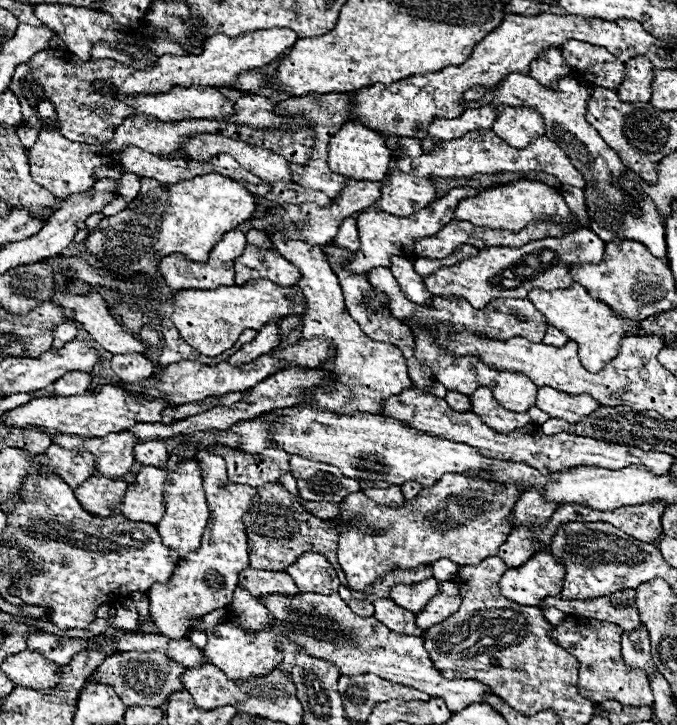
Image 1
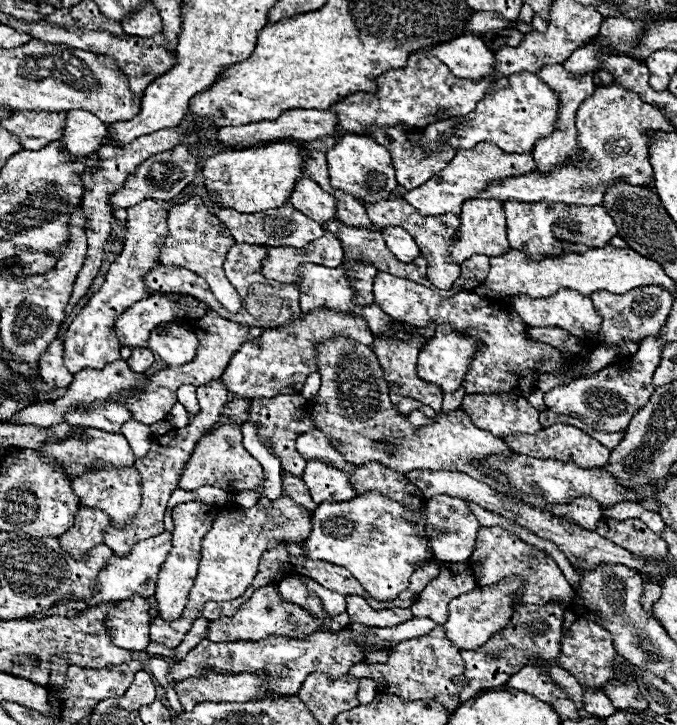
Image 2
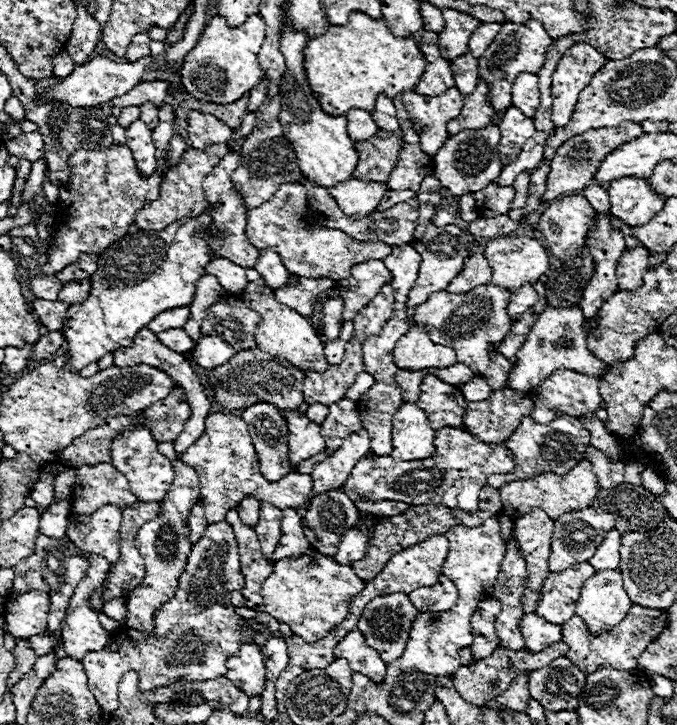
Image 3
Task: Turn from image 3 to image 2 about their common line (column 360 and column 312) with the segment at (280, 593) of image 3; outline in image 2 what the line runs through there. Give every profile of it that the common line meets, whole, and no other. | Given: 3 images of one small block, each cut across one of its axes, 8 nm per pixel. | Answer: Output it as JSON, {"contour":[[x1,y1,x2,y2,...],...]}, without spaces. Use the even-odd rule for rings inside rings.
{"contour":[[300,576,300,578,306,582,306,586,308,586,312,592,316,592,316,594,322,598,322,606,324,606,326,614,338,616,340,612,346,610,346,600,344,600,344,598,338,598,338,592,326,590,326,588,320,586,318,582,314,582,312,578,306,578,306,576]]}

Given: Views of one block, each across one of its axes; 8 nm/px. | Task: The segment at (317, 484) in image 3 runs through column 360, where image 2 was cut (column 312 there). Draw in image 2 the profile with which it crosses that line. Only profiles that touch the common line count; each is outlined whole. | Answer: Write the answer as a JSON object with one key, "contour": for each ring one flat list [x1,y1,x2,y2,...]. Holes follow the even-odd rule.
{"contour":[[312,430,312,432,306,432,302,436,298,436,296,440,296,446,298,446,298,452,306,458,306,460,312,460,312,458,318,458,318,460,324,460,340,470,346,470,346,472,354,472,356,470,356,464,350,464,342,458,342,454,330,444,330,440,320,432,320,430]]}

